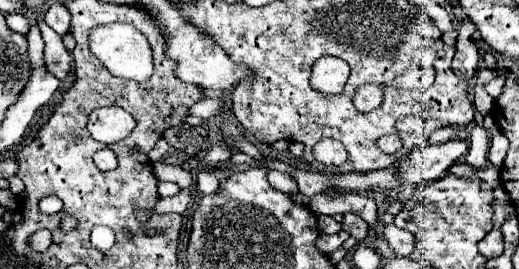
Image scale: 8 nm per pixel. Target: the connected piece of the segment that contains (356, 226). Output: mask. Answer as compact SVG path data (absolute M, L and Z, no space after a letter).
M345 214L343 216L343 230L349 232L353 238L365 238L367 236L367 222L363 218L359 218L357 214Z

